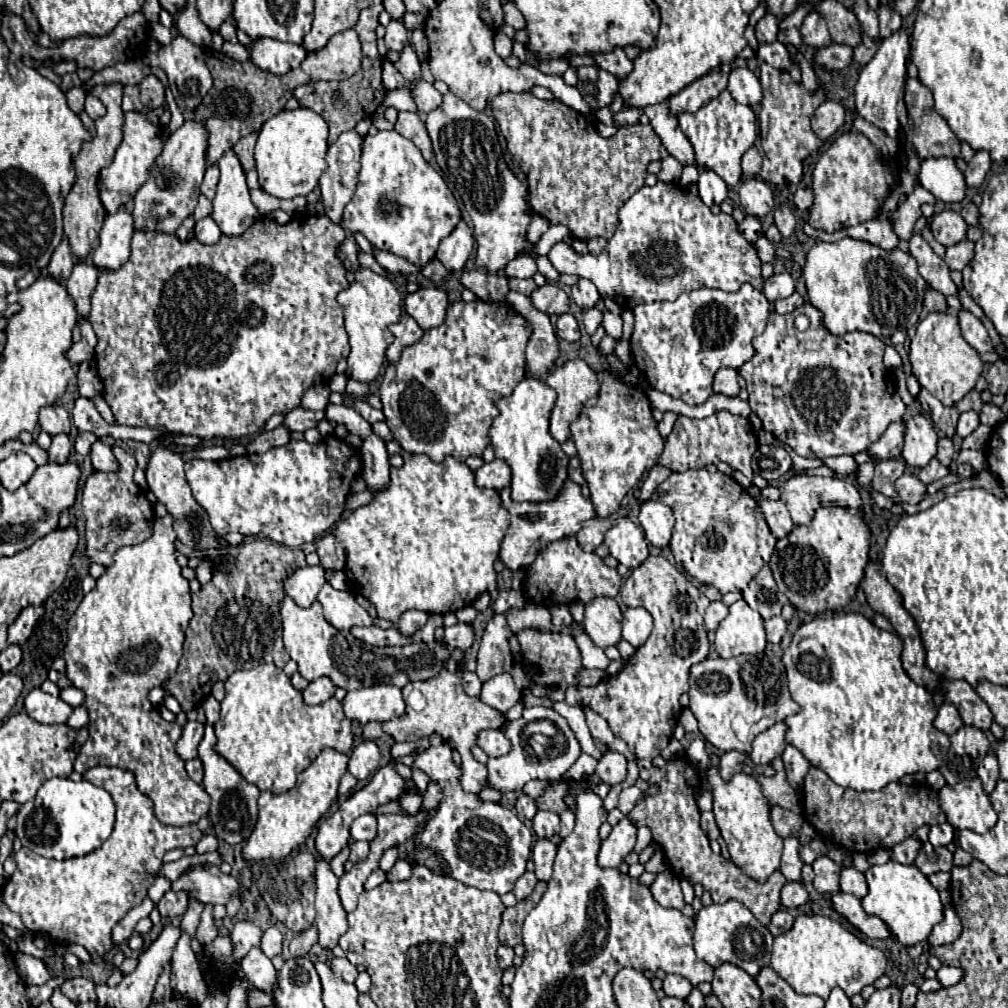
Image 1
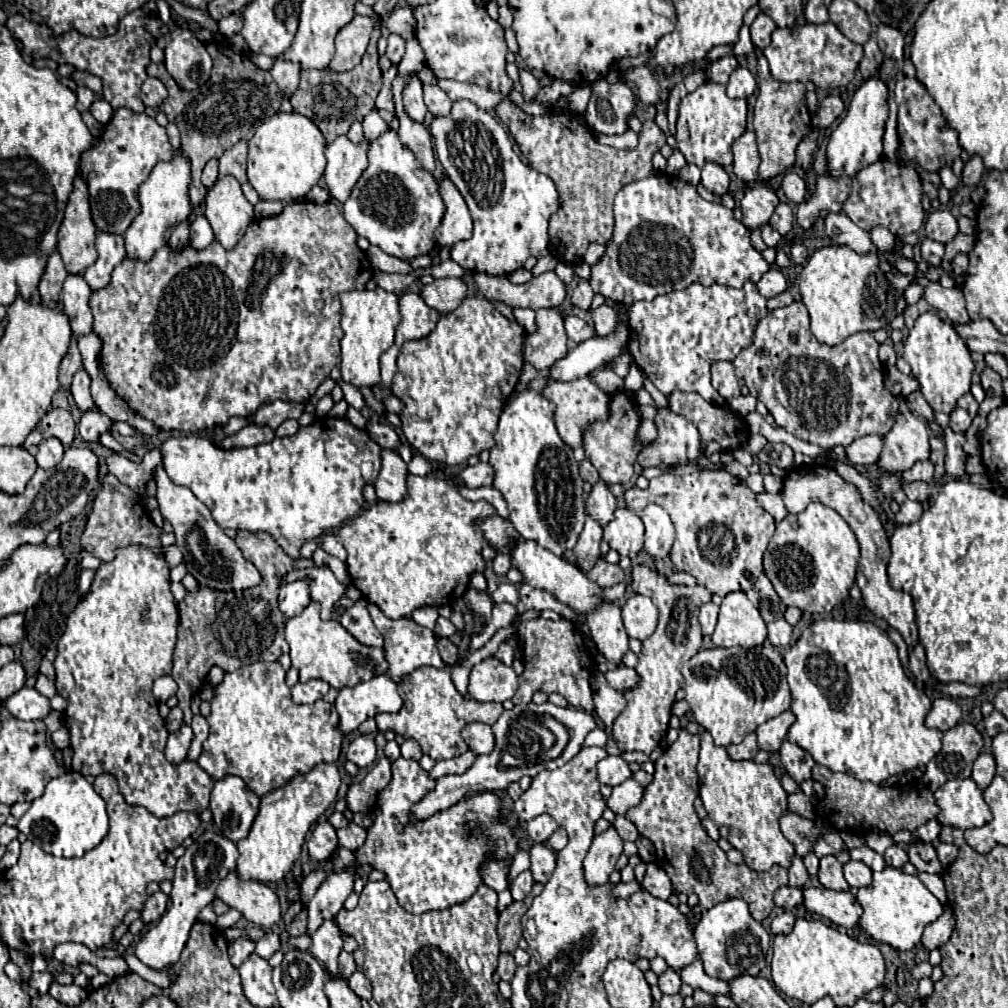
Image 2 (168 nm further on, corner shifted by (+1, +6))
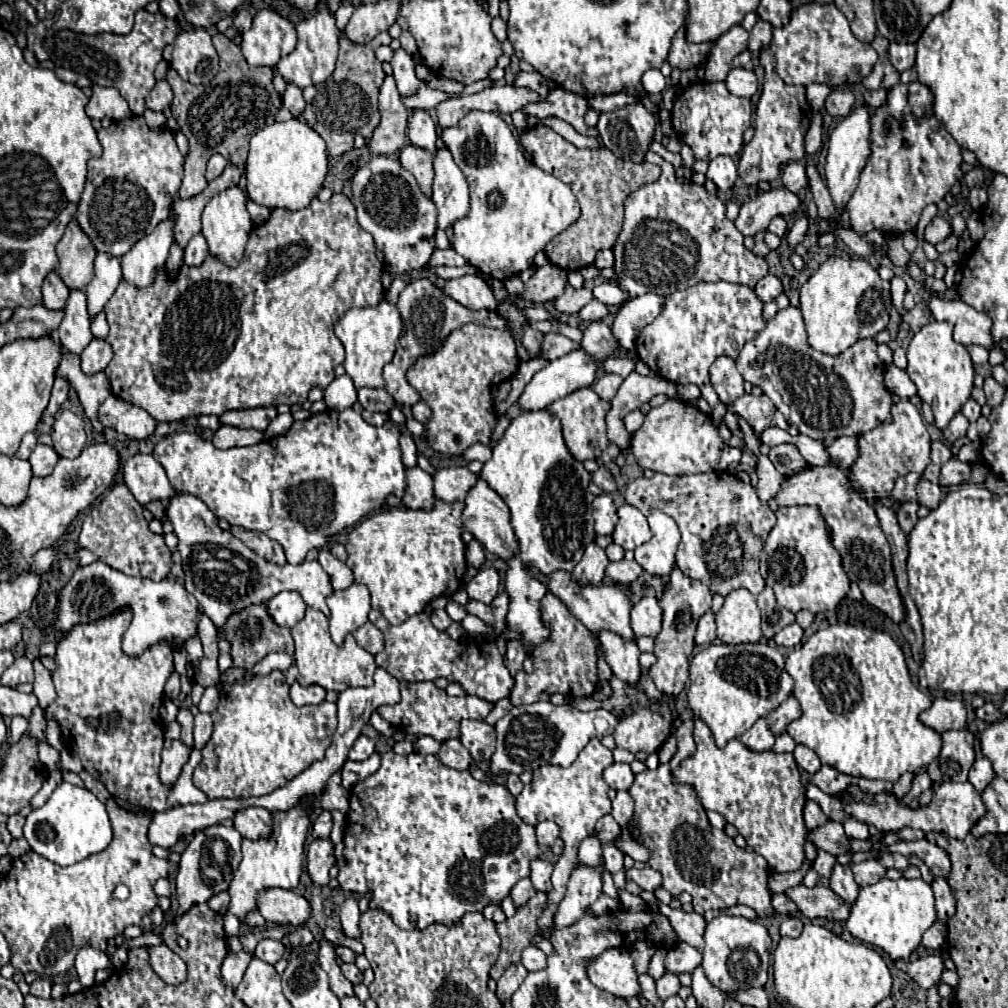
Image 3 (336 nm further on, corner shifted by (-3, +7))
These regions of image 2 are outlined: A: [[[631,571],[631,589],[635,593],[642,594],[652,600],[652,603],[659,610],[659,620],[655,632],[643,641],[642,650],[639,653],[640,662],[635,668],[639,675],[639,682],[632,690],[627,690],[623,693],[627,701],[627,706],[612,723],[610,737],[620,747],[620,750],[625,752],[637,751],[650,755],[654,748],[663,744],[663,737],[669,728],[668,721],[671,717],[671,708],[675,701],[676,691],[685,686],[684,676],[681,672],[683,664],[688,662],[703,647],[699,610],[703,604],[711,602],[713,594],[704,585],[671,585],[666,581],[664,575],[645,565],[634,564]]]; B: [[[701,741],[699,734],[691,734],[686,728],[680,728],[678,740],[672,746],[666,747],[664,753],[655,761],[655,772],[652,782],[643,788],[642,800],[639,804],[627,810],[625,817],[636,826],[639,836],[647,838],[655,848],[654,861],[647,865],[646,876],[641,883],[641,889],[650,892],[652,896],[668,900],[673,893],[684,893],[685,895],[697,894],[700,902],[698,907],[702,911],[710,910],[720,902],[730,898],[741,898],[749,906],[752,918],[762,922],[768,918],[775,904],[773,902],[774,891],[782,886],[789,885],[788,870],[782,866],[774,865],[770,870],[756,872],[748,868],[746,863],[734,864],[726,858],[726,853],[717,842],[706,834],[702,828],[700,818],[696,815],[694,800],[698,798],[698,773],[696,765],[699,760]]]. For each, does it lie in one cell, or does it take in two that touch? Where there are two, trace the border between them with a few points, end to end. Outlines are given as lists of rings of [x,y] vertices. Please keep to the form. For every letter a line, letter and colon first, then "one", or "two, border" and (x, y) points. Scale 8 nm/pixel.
A: one
B: two, border (653, 862), (665, 872), (673, 892)

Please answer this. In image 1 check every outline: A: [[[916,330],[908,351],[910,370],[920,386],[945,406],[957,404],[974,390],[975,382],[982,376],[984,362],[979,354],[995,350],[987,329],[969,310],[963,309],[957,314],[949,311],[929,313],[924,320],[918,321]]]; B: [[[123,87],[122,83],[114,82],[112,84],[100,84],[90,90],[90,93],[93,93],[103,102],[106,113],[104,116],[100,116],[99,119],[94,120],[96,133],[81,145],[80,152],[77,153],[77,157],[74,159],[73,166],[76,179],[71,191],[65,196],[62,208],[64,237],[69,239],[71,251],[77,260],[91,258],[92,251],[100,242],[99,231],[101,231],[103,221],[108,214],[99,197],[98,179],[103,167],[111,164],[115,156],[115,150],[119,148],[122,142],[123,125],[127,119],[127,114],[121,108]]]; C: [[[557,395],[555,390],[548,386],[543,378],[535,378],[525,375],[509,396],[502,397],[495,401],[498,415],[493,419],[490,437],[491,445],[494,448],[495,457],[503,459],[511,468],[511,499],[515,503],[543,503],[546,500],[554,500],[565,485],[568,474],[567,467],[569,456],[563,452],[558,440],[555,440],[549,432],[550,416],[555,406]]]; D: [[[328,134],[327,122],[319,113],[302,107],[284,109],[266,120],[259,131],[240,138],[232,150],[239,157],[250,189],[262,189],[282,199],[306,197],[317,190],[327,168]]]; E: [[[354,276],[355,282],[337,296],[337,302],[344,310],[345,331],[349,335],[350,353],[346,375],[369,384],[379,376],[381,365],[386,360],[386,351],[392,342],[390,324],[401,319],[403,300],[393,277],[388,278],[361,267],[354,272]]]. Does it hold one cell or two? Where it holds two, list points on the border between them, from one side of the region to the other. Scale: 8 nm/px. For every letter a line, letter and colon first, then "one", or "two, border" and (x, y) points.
A: two, border (957, 314), (958, 326), (962, 337), (979, 353)
B: one
C: one
D: two, border (258, 131), (253, 148), (253, 159), (258, 183), (261, 188)
E: one

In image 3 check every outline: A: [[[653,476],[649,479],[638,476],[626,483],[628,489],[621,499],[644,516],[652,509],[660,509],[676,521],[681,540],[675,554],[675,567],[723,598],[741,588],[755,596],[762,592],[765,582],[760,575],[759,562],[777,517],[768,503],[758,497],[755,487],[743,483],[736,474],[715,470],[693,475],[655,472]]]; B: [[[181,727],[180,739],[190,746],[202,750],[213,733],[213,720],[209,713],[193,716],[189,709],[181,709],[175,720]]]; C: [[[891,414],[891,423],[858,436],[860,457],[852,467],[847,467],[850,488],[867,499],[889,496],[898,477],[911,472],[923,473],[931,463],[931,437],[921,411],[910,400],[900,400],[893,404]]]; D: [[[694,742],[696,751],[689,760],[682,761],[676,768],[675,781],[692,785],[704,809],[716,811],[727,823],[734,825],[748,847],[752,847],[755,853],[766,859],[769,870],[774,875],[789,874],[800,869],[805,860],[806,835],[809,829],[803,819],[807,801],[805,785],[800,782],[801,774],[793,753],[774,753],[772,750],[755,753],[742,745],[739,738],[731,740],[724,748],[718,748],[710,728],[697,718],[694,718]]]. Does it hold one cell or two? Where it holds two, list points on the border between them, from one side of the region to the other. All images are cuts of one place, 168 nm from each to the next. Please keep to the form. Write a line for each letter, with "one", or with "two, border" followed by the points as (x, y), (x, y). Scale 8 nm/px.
A: one
B: two, border (194, 716), (192, 727), (193, 747)
C: one
D: one

